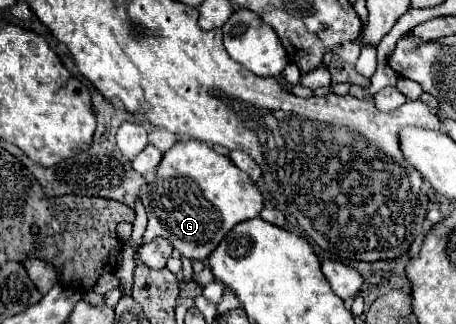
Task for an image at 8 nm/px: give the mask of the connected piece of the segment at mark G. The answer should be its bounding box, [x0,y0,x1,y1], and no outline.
[140,138,264,262]

